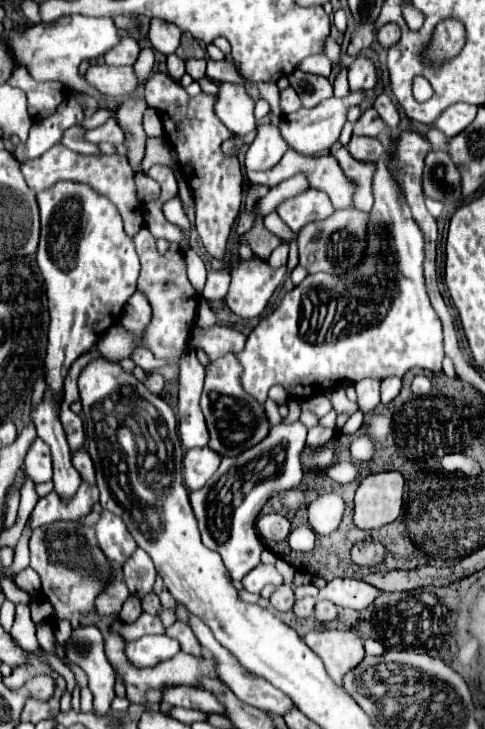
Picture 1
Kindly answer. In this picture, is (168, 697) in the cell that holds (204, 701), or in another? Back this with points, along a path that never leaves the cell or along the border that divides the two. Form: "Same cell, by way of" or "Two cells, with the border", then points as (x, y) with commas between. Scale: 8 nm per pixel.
Same cell, by way of (181, 693)

